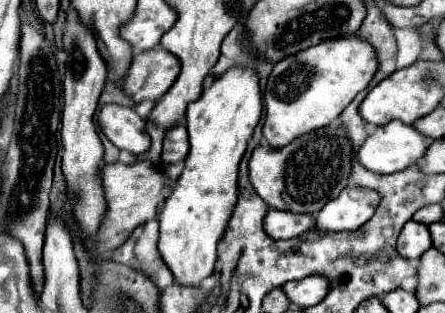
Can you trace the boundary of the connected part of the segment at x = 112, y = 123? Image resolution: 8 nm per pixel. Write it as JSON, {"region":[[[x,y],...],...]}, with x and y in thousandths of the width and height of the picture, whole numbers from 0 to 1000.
{"region":[[[256,329],[229,335],[220,361],[220,399],[265,476],[283,476],[301,495],[337,476],[337,431],[328,425],[328,393],[297,342]]]}

